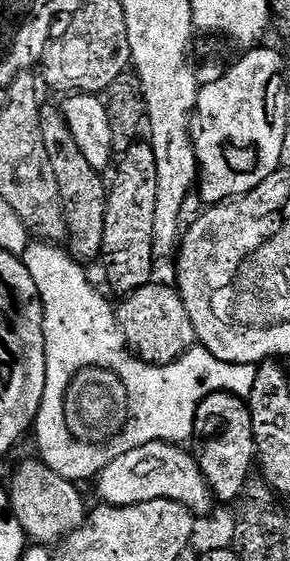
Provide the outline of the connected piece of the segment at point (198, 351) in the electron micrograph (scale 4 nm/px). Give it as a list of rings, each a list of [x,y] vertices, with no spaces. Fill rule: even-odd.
[[[44,240],[30,241],[23,255],[26,268],[35,280],[35,288],[43,304],[43,328],[45,329],[45,351],[47,352],[47,384],[43,392],[41,407],[37,413],[35,434],[37,430],[37,450],[41,461],[45,462],[53,472],[59,472],[67,480],[78,484],[92,483],[97,475],[119,456],[131,452],[135,448],[143,448],[143,444],[152,442],[171,442],[185,444],[188,438],[194,437],[195,412],[199,404],[207,396],[215,392],[227,392],[236,398],[248,399],[251,388],[255,388],[257,366],[243,364],[227,364],[219,360],[210,350],[200,344],[193,345],[182,358],[166,366],[155,366],[137,357],[134,351],[125,344],[121,326],[117,322],[114,303],[109,303],[95,287],[89,283],[89,274],[80,261],[74,259],[68,249],[58,248]],[[98,366],[104,370],[115,372],[123,380],[123,388],[127,388],[127,420],[120,434],[104,444],[80,442],[69,430],[65,421],[65,396],[73,378],[83,370]]]

